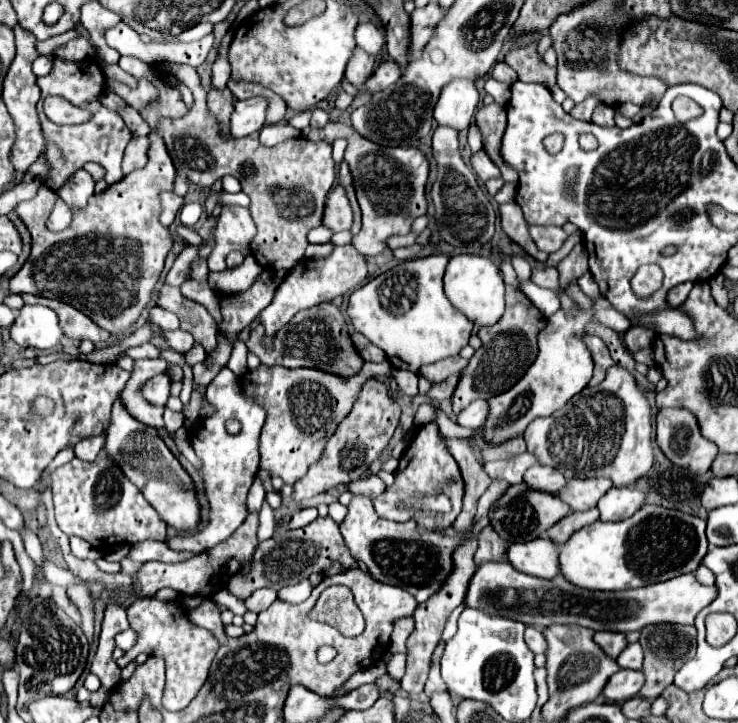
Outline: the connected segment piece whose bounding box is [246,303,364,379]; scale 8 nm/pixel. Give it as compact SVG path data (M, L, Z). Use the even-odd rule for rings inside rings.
M320 303L310 309L302 309L296 317L274 335L274 351L264 351L264 347L256 341L256 329L252 329L250 339L246 341L250 353L254 353L264 365L282 365L282 367L312 367L326 373L334 373L338 377L354 377L360 373L364 359L354 347L350 333L346 329L344 315L334 303Z

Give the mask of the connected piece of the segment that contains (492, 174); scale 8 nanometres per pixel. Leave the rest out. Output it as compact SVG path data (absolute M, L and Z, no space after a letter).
M484 151L472 155L472 167L474 167L474 171L482 183L486 183L488 179L500 177L500 169L496 169L496 165L490 161L490 157Z

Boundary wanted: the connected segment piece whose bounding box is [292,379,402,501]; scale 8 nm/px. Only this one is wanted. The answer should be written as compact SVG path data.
M368 379L362 385L362 391L358 393L352 411L340 421L334 435L328 439L326 449L320 457L320 461L312 463L308 473L294 483L294 499L310 499L314 495L320 495L328 491L330 487L358 481L364 477L364 473L370 469L372 461L386 449L390 437L394 435L398 421L400 421L400 405L388 395L388 389L384 383L376 379Z

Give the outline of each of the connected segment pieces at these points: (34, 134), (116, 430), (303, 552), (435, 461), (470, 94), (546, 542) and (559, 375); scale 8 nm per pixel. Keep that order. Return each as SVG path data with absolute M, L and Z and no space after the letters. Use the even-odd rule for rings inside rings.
M16 25L14 29L16 35L16 57L6 73L4 79L4 93L2 99L14 119L16 131L18 131L18 141L16 141L16 149L12 151L12 163L16 165L16 171L26 173L28 167L32 163L38 161L40 157L40 149L44 149L44 137L40 131L40 121L38 121L38 113L36 113L36 103L40 99L40 87L34 87L36 79L32 77L32 63L36 57L40 57L38 49L36 49L36 37L32 33L28 33L26 29L22 29L20 25Z
M120 397L114 401L112 407L112 423L106 431L104 451L110 457L114 457L114 461L124 469L126 477L134 481L134 485L142 491L146 501L160 513L160 519L166 521L166 525L180 531L196 529L200 513L198 513L198 501L196 501L192 479L182 469L178 459L170 453L166 443L160 439L158 431L134 419L126 411Z
M318 517L310 525L296 529L296 531L284 531L282 535L274 535L268 541L262 541L252 557L252 569L246 575L236 575L232 581L228 581L228 591L236 597L250 597L252 591L260 587L272 587L280 589L284 585L298 583L300 579L312 575L312 573L322 573L324 569L330 567L332 561L340 561L344 569L356 567L356 561L348 557L348 549L344 549L344 541L340 537L338 525L330 517Z
M426 423L416 429L416 433L406 449L406 457L404 457L404 453L400 457L400 465L398 465L394 477L396 477L394 485L390 489L386 489L378 499L374 499L374 509L382 519L390 519L390 521L418 519L420 525L424 525L428 529L444 529L444 527L450 527L454 523L454 519L458 517L458 513L462 511L464 479L460 475L460 467L458 467L456 459L448 453L446 445L440 441L440 431L438 431L436 423ZM436 493L444 493L450 497L452 511L448 511L448 513L432 513L432 511L418 513L416 509L406 507L406 503L412 497L436 495Z
M454 79L440 91L434 105L434 119L438 125L450 125L458 131L468 129L478 101L480 95L472 79Z
M548 537L526 543L512 543L508 547L508 563L522 573L552 579L560 573L558 545Z
M604 295L592 299L590 309L584 309L578 303L574 303L574 309L570 311L560 309L552 317L548 317L548 325L538 337L538 357L532 363L532 367L512 389L508 389L508 393L500 393L492 397L492 401L488 401L490 415L484 425L484 437L492 445L524 433L530 421L552 415L588 385L592 377L594 361L590 359L590 351L584 343L584 335L586 335L586 325L590 321L610 327L618 333L624 333L632 327L630 319L624 313L620 313Z

